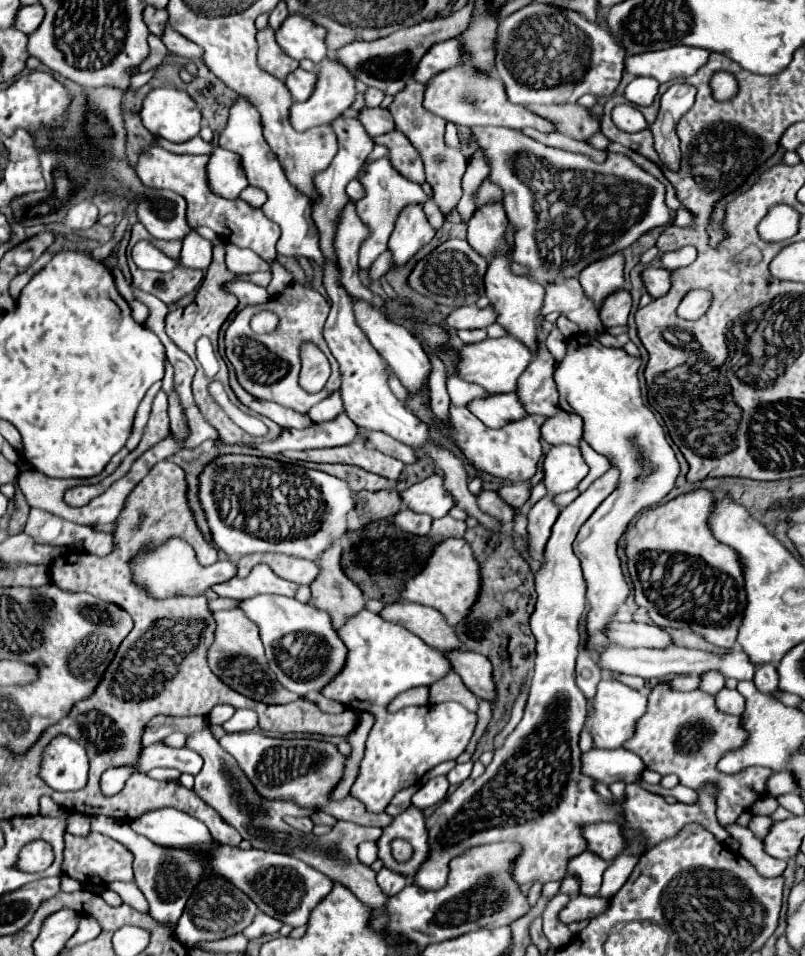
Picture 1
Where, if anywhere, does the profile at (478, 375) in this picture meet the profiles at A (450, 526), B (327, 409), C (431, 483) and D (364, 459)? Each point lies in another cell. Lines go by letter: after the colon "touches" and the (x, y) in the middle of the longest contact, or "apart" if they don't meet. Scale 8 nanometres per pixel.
A: apart
B: apart
C: apart
D: apart

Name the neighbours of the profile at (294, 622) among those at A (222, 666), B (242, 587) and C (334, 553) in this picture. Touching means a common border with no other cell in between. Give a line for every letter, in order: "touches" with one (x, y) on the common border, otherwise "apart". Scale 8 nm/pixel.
A: touches (265, 654)
B: touches (268, 593)
C: touches (328, 612)

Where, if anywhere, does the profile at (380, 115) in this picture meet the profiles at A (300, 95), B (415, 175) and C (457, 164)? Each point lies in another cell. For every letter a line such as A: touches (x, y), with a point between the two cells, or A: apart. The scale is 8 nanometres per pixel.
A: apart
B: touches (384, 133)
C: touches (392, 118)

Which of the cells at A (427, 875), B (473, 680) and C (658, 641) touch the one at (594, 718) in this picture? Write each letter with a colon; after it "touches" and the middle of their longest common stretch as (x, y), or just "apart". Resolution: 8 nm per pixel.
A: touches (586, 715)
B: apart
C: apart

